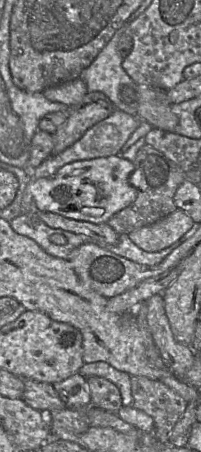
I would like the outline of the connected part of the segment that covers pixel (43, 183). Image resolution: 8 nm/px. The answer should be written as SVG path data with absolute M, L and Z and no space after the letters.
M121 155L74 161L62 166L51 177L31 179L25 190L31 194L39 211L102 224L135 201L137 189L130 183L135 170L134 163Z

